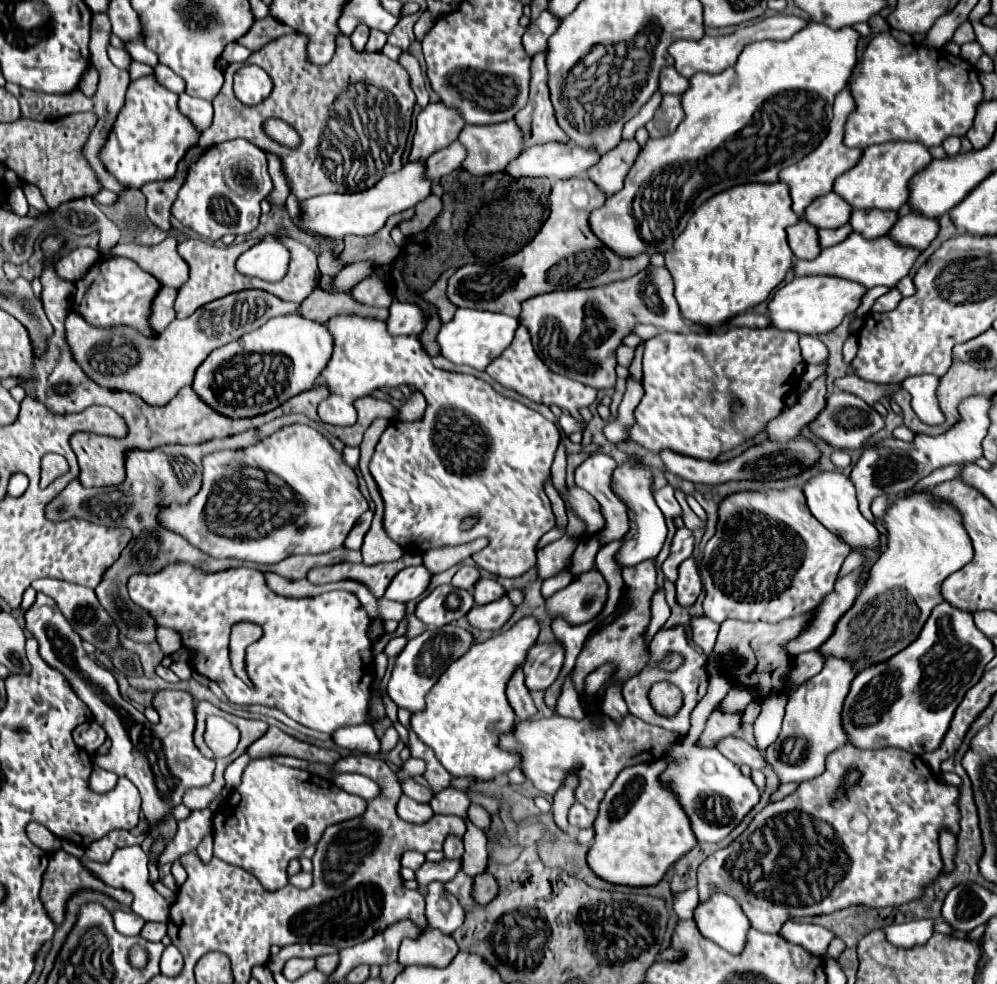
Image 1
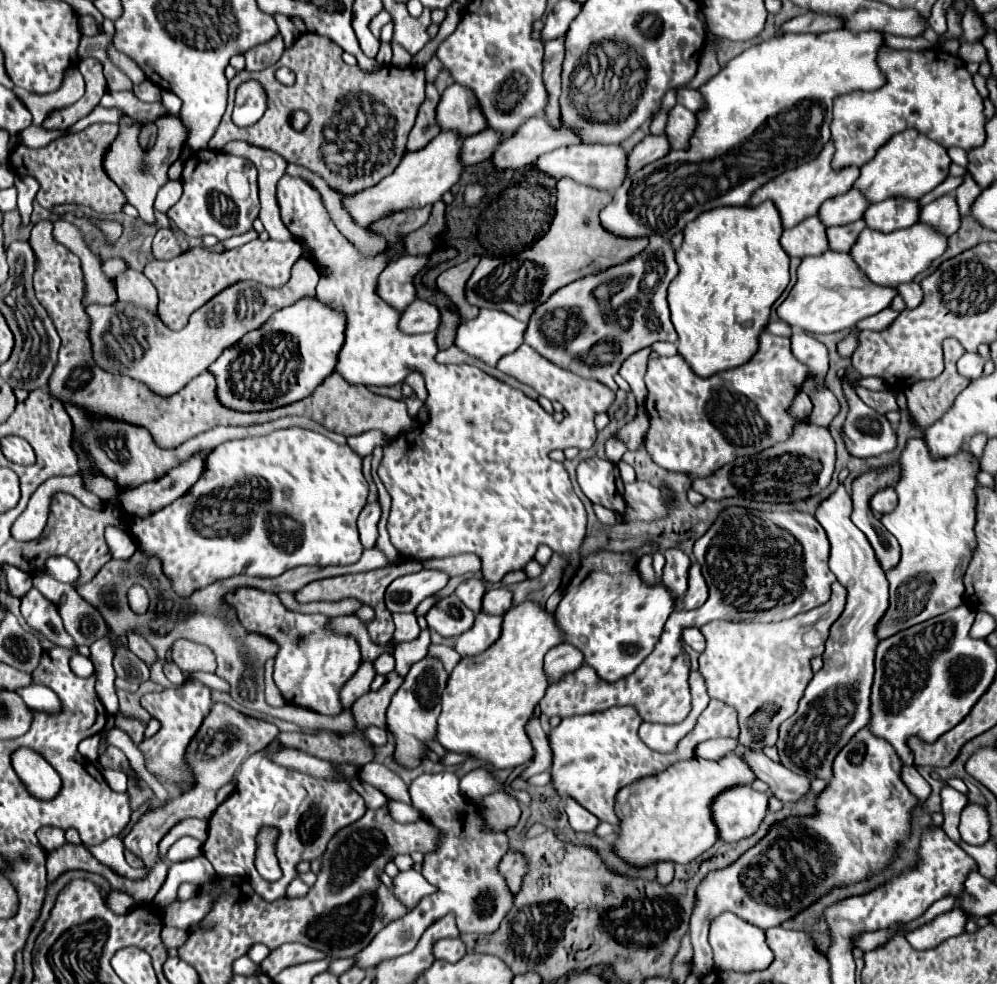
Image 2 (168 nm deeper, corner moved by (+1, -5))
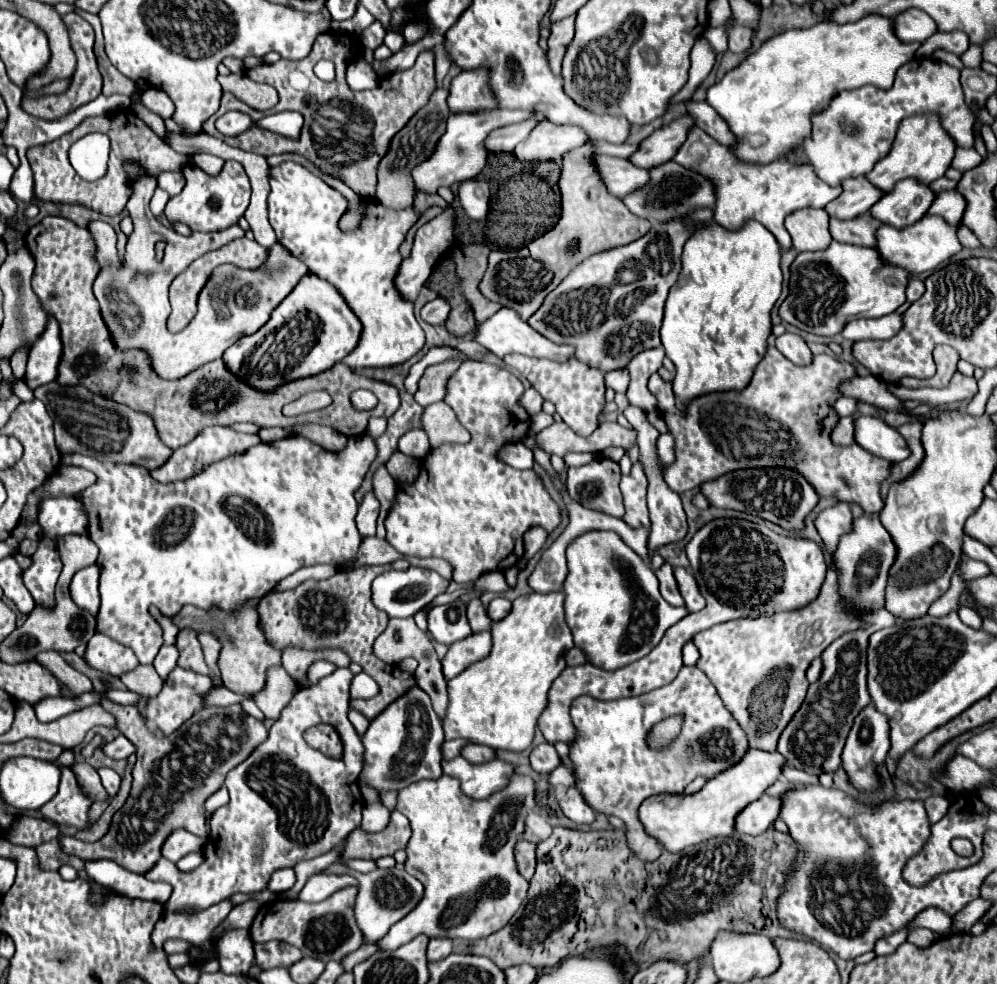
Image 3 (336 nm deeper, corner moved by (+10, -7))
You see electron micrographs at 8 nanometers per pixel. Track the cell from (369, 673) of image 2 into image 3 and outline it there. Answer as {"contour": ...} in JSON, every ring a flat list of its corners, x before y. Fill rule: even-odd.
{"contour":[[338,668,332,676,320,680,316,688,298,690,272,724,268,740,244,764,228,772,224,786,230,792,230,802,212,814,204,862,194,872,178,874,176,864,162,858,146,874,148,880,162,880,174,886,170,900,164,904,166,912,180,912,180,908,196,908,200,912,236,892,264,892,276,870,330,852,360,826,364,798,358,788,358,776,364,766,364,746,348,720,352,678,354,674,348,668],[320,722,328,722,342,732,344,756,340,760,328,758,304,742,302,732]]}

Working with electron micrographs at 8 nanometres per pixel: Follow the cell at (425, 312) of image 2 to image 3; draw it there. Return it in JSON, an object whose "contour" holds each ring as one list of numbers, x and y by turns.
{"contour":[[436,298,432,302,426,302,420,310,420,318,426,322,426,324,432,324,432,326,440,326,446,322,448,318,448,312,450,312,450,306,446,300,442,298]]}

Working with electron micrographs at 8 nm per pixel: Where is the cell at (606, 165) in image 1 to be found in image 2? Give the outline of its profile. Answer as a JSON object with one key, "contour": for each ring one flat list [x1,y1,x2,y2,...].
{"contour":[[665,134,645,136,629,154,629,174,635,174,643,166,663,158,665,154,669,154,669,150,671,150,671,146,669,146,669,140]]}

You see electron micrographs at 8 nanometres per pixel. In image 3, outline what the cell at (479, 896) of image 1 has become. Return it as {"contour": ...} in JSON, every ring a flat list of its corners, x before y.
{"contour":[[518,840,516,848,514,848,514,856,516,856,516,864,518,864,518,872,522,872,526,876,526,880,532,878,534,868,536,868,536,856,534,856,534,842,526,842,526,840]]}

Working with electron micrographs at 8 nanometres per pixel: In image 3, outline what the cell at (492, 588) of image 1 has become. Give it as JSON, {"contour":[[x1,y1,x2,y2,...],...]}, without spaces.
{"contour":[[498,596,498,598,494,598,494,600,488,604,486,612,488,612,488,616,490,616,492,622,498,622,498,620,502,620,504,616,508,616,510,608,512,608,512,602,506,600,506,598,502,598,502,596]]}

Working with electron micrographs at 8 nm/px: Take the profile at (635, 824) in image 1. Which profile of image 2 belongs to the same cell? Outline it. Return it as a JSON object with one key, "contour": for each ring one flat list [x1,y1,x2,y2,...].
{"contour":[[731,752,719,762,709,762,703,758,695,758,689,762,679,762,665,770,665,774,657,774,657,778,645,778,645,782,635,782,633,786,625,786,617,796,617,814,621,814,621,834,615,842,615,852,635,866,655,864,657,860,669,860,677,864,687,864,705,850,709,850,719,840,719,828,713,820,713,802,715,798,735,786,749,786,757,780,751,766,743,760,741,754]]}

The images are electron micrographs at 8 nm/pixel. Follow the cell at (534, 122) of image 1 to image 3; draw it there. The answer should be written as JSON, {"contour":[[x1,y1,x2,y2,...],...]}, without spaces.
{"contour":[[574,16,564,18,560,22,554,22,550,28,550,38,548,38,548,66,552,68,552,74,558,76,560,74,560,64,562,64,562,56,566,52,566,44,574,38]]}

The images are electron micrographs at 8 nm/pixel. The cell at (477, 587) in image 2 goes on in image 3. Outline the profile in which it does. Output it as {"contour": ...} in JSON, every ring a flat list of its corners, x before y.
{"contour":[[472,598,468,604,466,604,466,614,468,614,468,620,470,620,470,626,472,626,472,632,480,632,484,628,490,628,492,620,488,618,480,598]]}

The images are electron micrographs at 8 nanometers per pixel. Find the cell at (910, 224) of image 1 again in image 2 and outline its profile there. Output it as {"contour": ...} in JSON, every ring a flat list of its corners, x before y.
{"contour":[[945,194,935,202,923,206,919,222,929,222,931,226,941,226,945,234,955,234,961,224,961,214,957,210,957,202,953,194]]}

